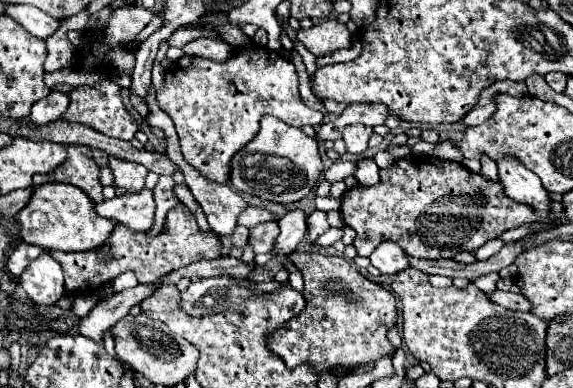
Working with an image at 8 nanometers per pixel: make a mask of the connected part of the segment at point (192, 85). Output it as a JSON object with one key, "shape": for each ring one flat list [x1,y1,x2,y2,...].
{"shape":[[243,46,233,54,229,62,213,62,197,56,183,56,173,62,165,72,165,84,157,90,157,104,159,108,171,116,175,122,183,158,211,182,229,184,231,178,231,158,243,148,255,134,259,132,259,120,265,114,281,118,289,126,319,126,323,122,323,114,309,110,297,90,297,72,295,66,275,54,269,54,265,48,259,46]]}

